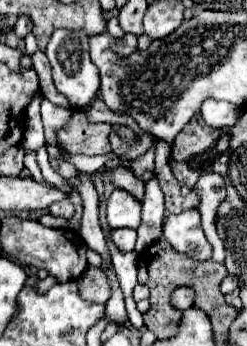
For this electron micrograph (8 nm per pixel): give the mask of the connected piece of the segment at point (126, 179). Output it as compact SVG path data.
M118 166L118 168L112 168L112 170L106 170L106 176L110 176L110 182L112 182L114 188L126 190L136 200L142 200L142 186L144 186L144 182L138 180L128 168Z

